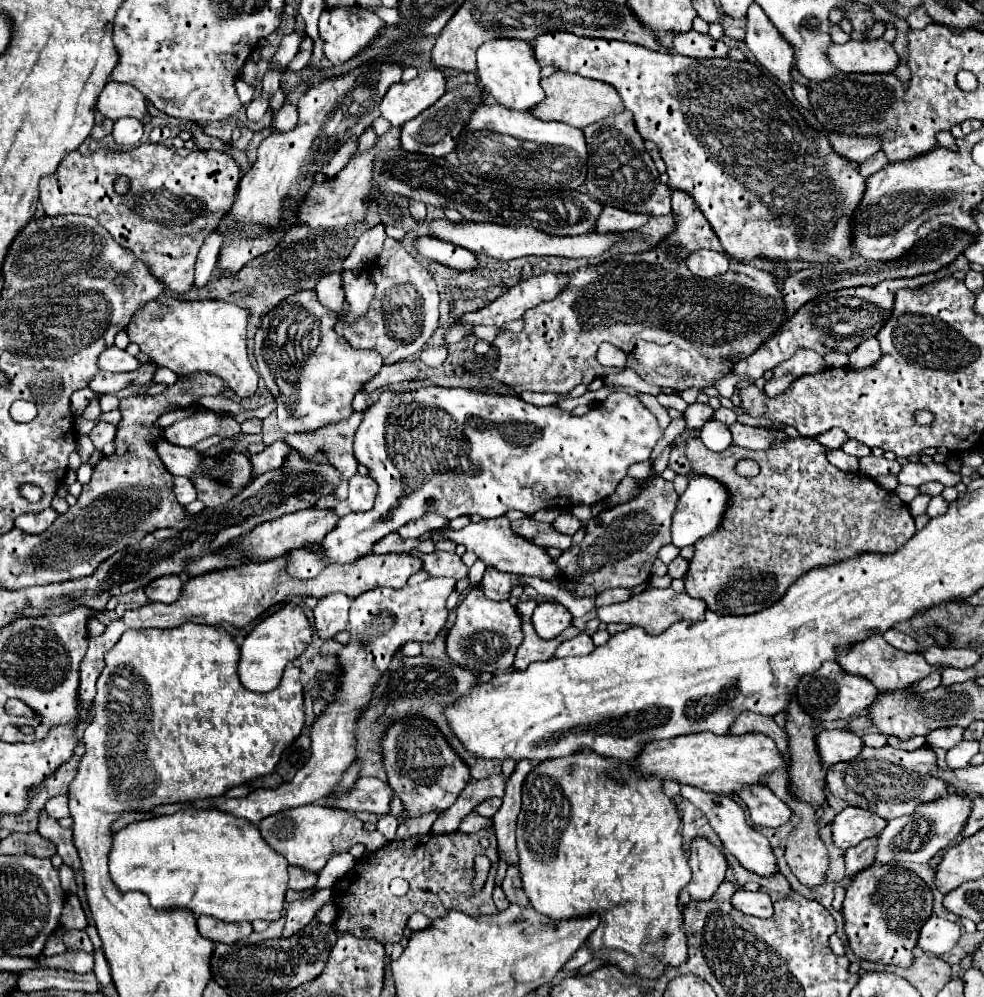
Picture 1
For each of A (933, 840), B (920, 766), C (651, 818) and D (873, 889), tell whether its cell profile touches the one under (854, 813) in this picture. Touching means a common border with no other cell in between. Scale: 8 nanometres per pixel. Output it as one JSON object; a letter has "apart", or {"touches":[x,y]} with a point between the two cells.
{"A":{"touches":[881,829]},"B":{"touches":[869,810]},"C":"apart","D":"apart"}

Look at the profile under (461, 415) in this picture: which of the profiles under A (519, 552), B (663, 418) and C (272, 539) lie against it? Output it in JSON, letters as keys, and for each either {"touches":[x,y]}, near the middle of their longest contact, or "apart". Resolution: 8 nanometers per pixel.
{"A":{"touches":[493,517]},"B":{"touches":[650,411]},"C":{"touches":[330,530]}}

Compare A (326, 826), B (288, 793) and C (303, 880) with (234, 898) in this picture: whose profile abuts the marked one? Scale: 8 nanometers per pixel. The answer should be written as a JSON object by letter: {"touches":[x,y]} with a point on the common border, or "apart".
{"A":{"touches":[271,847]},"B":{"touches":[235,816]},"C":{"touches":[288,877]}}

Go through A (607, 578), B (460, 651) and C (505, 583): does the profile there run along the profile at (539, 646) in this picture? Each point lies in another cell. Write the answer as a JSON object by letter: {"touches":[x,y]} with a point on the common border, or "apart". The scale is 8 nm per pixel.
{"A":"apart","B":{"touches":[519,645]},"C":"apart"}

